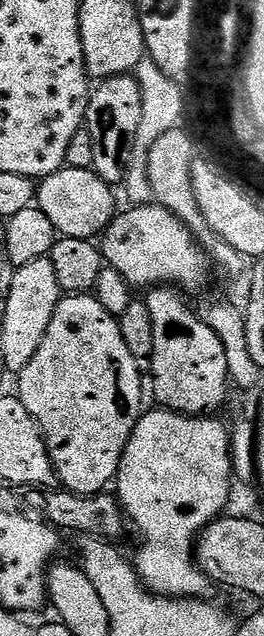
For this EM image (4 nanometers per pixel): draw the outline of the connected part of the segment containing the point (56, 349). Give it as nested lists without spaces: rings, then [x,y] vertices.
[[[92,294],[63,295],[56,314],[52,314],[48,334],[44,334],[44,342],[40,342],[40,350],[36,350],[36,358],[32,358],[17,377],[16,395],[38,423],[58,475],[58,484],[65,491],[96,496],[115,483],[128,438],[132,438],[132,430],[144,411],[142,376],[143,369],[138,367],[136,358],[132,358],[124,343],[124,334],[120,334],[118,317],[108,314]]]

